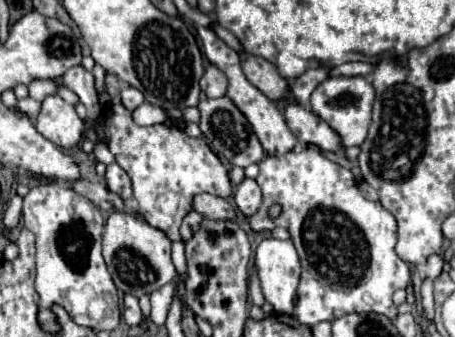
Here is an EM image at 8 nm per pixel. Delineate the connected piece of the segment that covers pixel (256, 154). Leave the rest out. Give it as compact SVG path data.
M215 98L215 100L201 100L199 102L199 112L201 112L201 120L199 120L199 128L203 132L203 136L207 138L209 146L217 152L223 154L231 164L247 168L249 164L261 162L263 160L263 146L259 144L251 124L245 120L245 116L239 112L239 108L227 98Z

